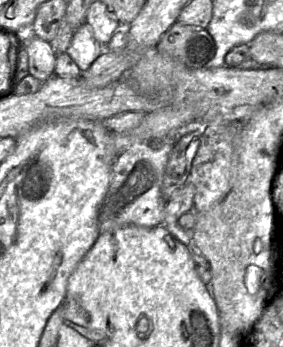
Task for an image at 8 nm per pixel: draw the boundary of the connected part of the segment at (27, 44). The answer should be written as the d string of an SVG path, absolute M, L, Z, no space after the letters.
M28 32L22 33L22 50L28 53L29 73L42 83L55 76L56 54L49 42L38 37L29 35Z

